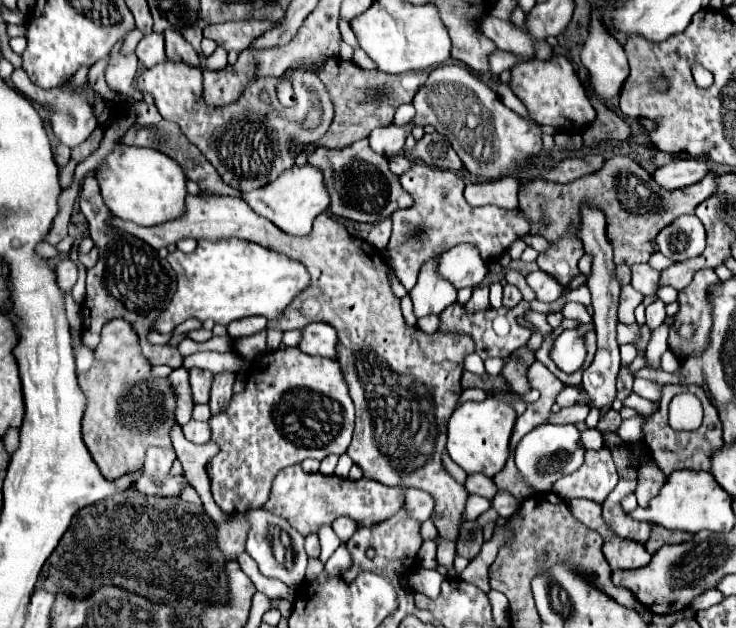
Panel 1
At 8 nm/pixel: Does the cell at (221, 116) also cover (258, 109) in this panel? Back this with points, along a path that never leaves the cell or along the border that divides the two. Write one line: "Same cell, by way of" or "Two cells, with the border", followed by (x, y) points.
Same cell, by way of (239, 110)

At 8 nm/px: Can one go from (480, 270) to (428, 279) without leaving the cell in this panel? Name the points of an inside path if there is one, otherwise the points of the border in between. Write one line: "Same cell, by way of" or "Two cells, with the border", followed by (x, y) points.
Two cells, with the border (438, 256), (436, 262), (436, 272), (444, 280), (447, 280), (449, 281), (449, 283), (451, 283), (451, 285), (454, 285), (455, 289), (458, 290)

